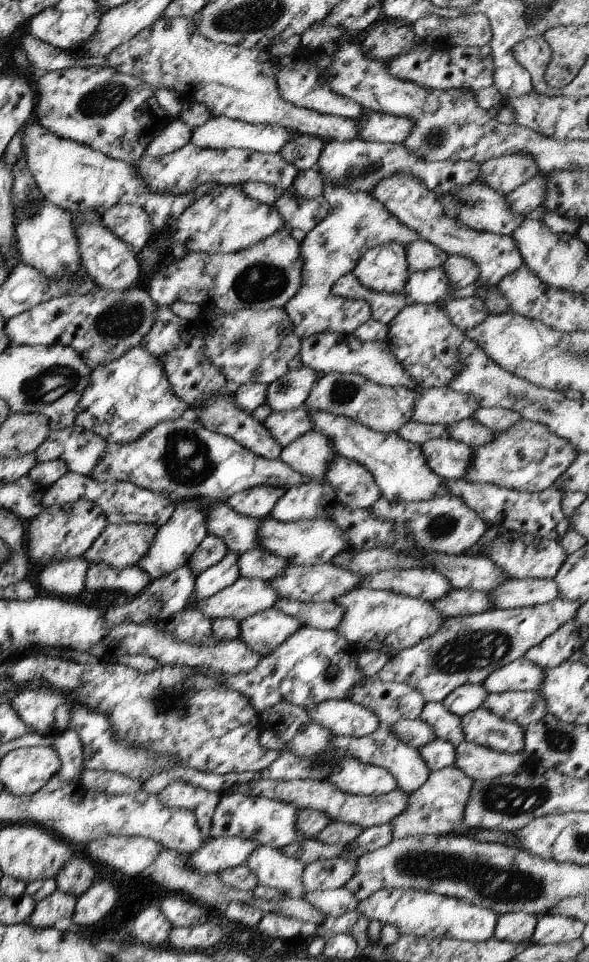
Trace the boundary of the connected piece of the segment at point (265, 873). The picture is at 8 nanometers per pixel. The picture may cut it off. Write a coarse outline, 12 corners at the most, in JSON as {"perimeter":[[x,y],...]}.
{"perimeter":[[259,845],[244,865],[257,884],[304,897],[304,865]]}

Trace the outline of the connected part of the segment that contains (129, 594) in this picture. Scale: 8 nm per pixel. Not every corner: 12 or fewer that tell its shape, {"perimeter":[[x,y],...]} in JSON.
{"perimeter":[[89,563],[84,588],[135,597],[149,576],[137,564]]}

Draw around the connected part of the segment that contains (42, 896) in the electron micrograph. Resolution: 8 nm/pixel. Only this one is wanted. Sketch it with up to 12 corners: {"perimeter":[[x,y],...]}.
{"perimeter":[[54,878],[27,882],[35,902],[27,922],[50,928],[74,914],[77,897]]}

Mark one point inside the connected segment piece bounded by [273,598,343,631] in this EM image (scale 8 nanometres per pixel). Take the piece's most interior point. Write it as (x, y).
(326, 616)

